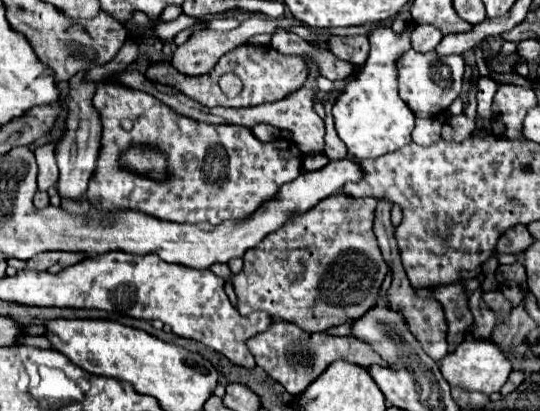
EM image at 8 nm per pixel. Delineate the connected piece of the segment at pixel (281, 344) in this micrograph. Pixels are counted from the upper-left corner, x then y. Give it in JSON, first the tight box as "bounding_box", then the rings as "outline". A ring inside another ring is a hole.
{"bounding_box":[245,331,387,395],"outline":[[[269,331],[259,333],[257,337],[251,337],[251,341],[245,343],[247,349],[253,353],[257,365],[265,369],[269,377],[279,381],[291,395],[299,395],[307,389],[311,381],[315,381],[329,363],[343,359],[361,367],[369,367],[373,363],[387,365],[387,361],[381,359],[367,343],[355,339],[355,337],[269,337]],[[301,349],[307,349],[307,355],[301,355]]]}

